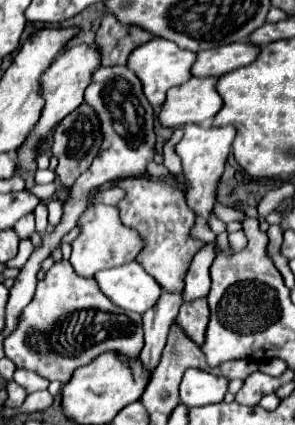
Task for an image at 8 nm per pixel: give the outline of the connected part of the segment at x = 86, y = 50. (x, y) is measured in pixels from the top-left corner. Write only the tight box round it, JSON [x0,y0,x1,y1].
[16,43,100,171]

